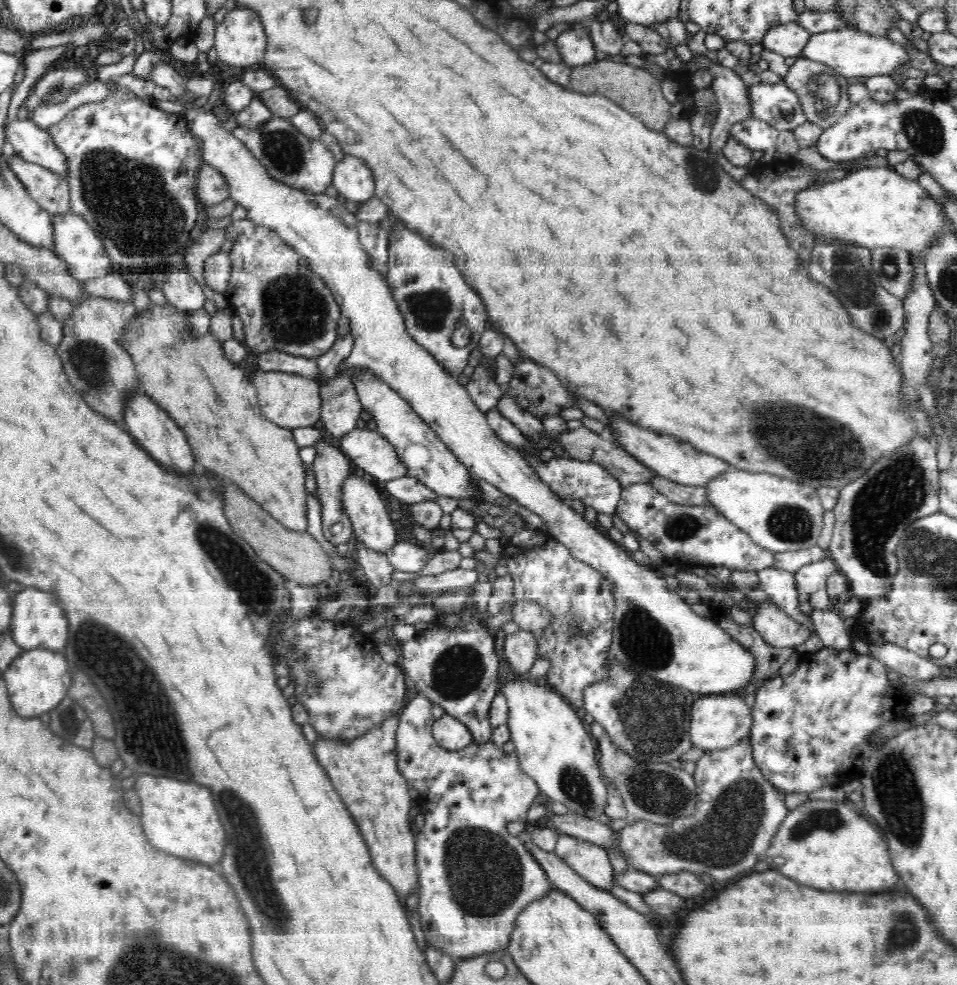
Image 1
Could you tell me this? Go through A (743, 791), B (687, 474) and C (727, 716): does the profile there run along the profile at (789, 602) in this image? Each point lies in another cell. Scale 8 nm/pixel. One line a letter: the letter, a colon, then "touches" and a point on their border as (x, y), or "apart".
A: apart
B: apart
C: apart

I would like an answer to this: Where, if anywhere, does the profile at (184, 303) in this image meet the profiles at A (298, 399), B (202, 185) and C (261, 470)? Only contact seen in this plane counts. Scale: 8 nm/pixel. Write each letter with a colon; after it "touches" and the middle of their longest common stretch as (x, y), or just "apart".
A: apart
B: apart
C: touches (173, 305)

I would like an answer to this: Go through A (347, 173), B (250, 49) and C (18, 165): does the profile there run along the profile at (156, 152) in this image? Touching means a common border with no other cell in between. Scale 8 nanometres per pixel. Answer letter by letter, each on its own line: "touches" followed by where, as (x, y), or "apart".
A: apart
B: apart
C: touches (69, 194)

